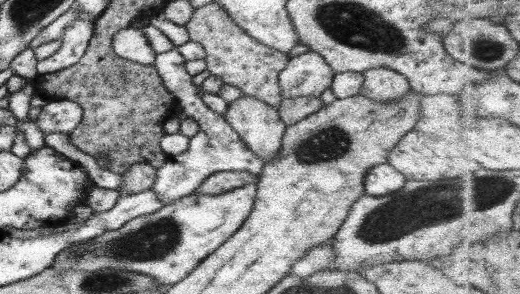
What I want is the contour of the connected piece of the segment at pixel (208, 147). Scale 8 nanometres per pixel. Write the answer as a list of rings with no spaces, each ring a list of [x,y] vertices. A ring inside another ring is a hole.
[[[174,47],[171,51],[158,53],[153,66],[158,71],[163,85],[173,94],[176,105],[186,113],[186,117],[194,119],[199,124],[199,131],[190,138],[187,151],[170,157],[161,167],[157,168],[157,177],[151,189],[160,195],[160,200],[165,204],[176,199],[191,195],[196,189],[215,172],[246,171],[258,176],[263,169],[264,161],[257,157],[249,146],[241,141],[241,137],[227,123],[227,120],[202,100],[201,88],[192,82],[192,76],[185,69],[184,55]]]

